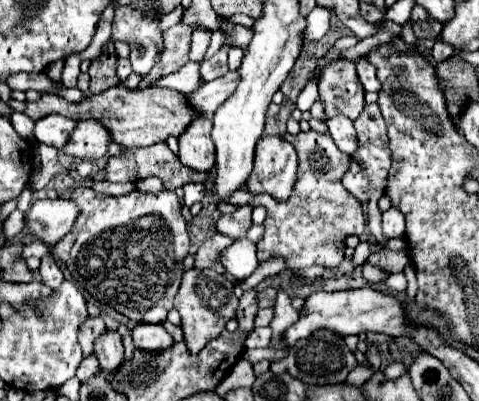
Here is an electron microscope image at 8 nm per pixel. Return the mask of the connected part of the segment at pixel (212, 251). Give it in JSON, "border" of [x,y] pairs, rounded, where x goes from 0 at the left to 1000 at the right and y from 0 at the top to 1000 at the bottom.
{"border":[[[451,581],[447,591],[438,591],[430,606],[422,606],[422,616],[409,626],[409,671],[447,671],[455,681],[468,681],[468,666],[459,656],[459,631],[484,606],[484,596],[476,596],[472,586]]]}

